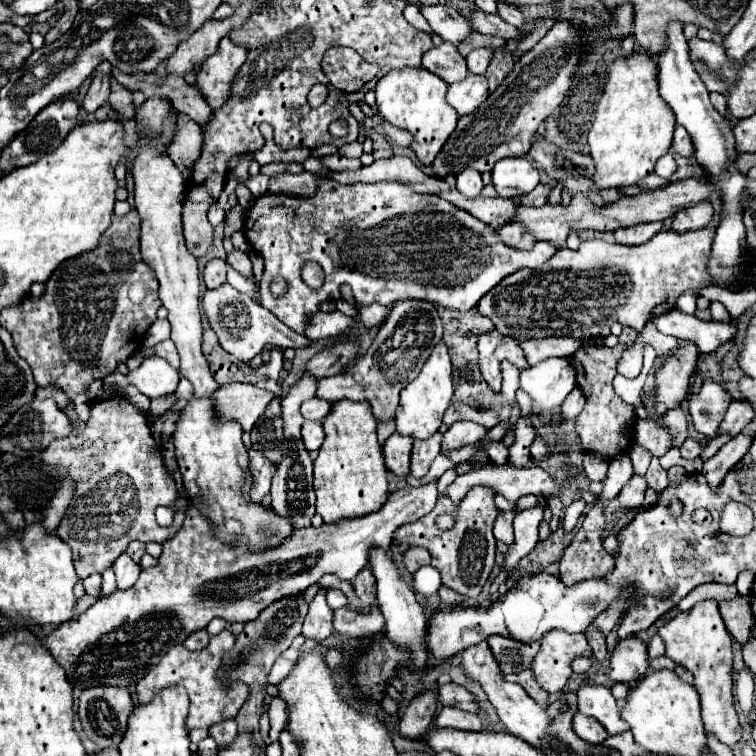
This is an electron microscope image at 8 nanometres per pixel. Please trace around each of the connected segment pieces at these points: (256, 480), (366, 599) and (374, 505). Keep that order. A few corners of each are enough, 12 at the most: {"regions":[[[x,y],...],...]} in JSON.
{"regions":[[[250,450],[250,500],[262,502],[270,490],[274,464]],[[370,568],[352,580],[326,574],[318,584],[330,584],[348,598],[348,608],[370,614],[376,600],[376,580]],[[332,404],[314,460],[326,524],[378,512],[388,470],[376,418]]]}

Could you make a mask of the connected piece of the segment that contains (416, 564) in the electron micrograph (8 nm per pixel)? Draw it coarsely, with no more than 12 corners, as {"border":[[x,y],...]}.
{"border":[[420,546],[404,552],[406,570],[414,574],[430,564],[430,552]]}

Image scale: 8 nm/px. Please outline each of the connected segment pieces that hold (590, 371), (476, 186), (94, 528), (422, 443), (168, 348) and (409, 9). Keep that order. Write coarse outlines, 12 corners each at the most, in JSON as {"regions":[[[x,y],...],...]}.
{"regions":[[[586,344],[570,362],[586,398],[576,416],[584,454],[634,446],[636,408],[612,390],[628,344]],[[472,168],[456,176],[456,188],[466,198],[482,190],[480,172]],[[98,400],[40,462],[66,468],[56,534],[80,578],[164,542],[176,506],[146,414]],[[442,434],[414,440],[410,474],[422,478],[440,454]],[[172,340],[156,346],[156,354],[178,368],[178,352]],[[414,4],[404,8],[404,18],[418,30],[431,34],[426,18]]]}

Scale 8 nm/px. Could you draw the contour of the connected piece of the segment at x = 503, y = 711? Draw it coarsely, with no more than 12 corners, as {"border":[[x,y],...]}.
{"border":[[486,642],[462,652],[506,730],[540,748],[550,716],[506,682]]}

